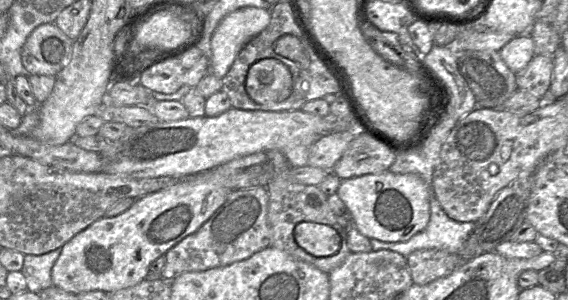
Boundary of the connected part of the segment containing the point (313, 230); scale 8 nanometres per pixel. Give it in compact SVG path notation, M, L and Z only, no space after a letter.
M301 222L294 228L294 239L304 251L314 257L335 254L340 247L337 232L328 225Z

